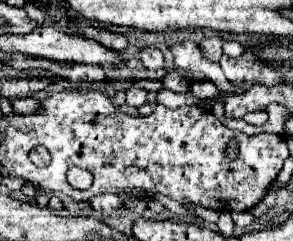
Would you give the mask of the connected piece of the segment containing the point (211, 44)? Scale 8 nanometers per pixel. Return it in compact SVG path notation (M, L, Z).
M212 36L212 38L204 38L200 44L200 52L204 58L208 58L210 62L218 62L222 56L222 38Z

